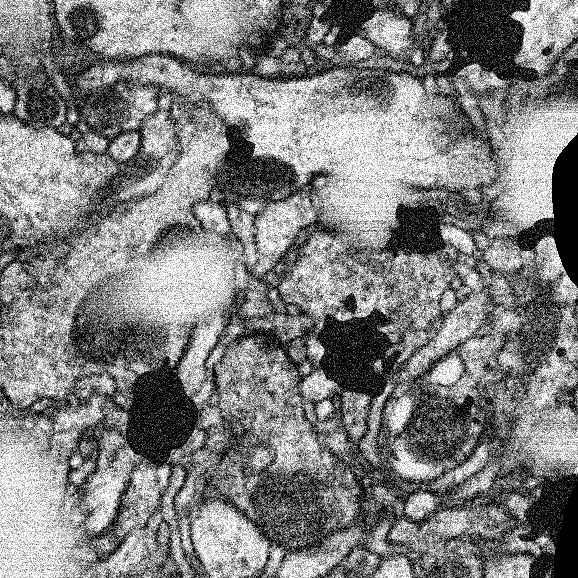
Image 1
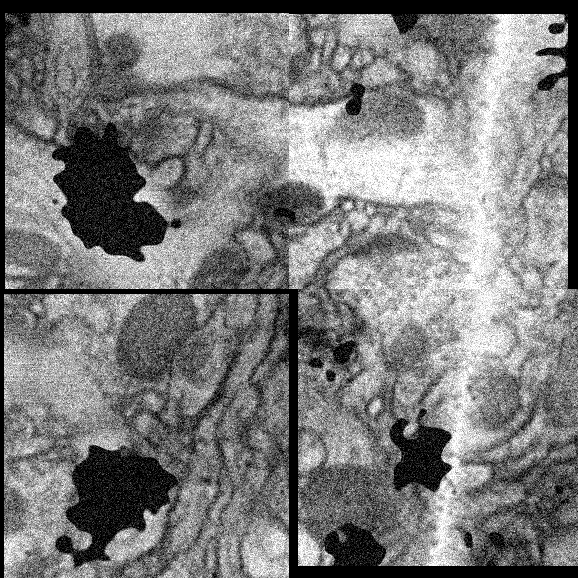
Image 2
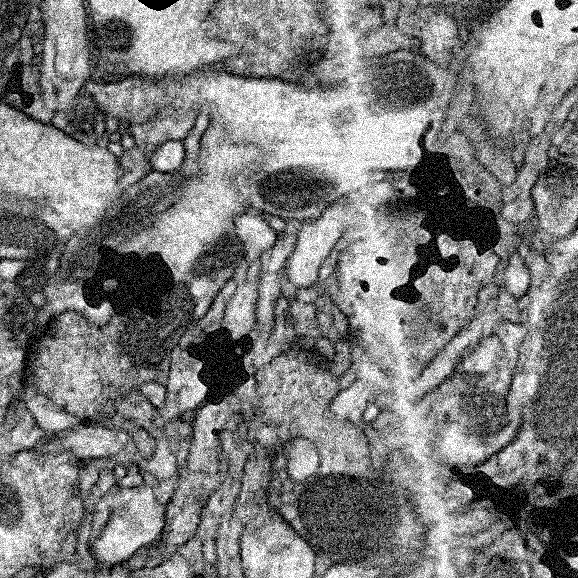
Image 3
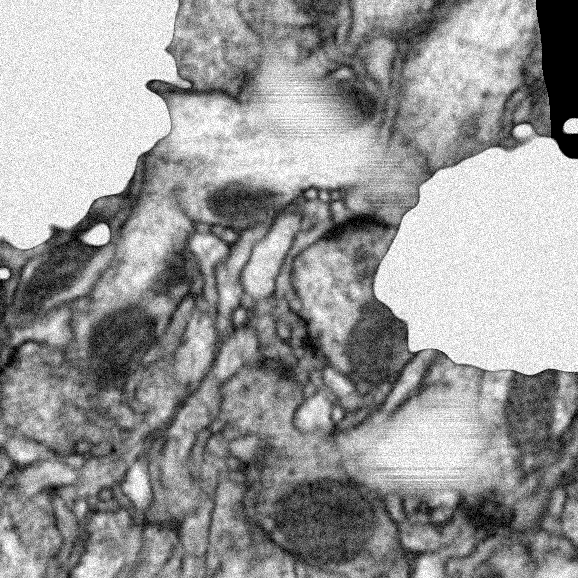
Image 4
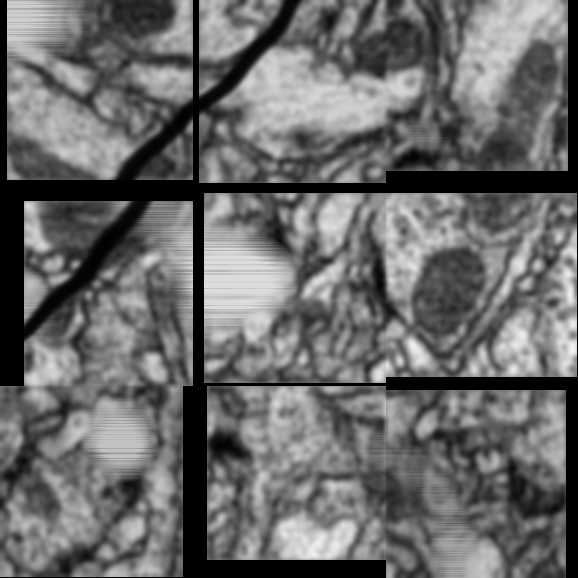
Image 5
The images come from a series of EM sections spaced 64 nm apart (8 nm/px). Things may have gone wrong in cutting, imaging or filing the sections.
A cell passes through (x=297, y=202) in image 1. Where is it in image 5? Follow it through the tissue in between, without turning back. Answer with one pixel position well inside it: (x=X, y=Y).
(x=334, y=216)

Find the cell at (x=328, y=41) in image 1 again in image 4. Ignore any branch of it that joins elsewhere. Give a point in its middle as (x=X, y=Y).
(x=307, y=39)

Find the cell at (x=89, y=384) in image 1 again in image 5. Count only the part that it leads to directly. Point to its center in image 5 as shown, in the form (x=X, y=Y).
(x=216, y=365)

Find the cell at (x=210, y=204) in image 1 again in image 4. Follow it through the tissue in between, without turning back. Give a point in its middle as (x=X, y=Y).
(x=209, y=250)

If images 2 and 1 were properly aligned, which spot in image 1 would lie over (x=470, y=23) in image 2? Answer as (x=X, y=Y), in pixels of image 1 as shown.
(x=442, y=1)

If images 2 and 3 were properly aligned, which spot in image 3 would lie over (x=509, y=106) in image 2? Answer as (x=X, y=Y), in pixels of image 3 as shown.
(x=521, y=97)

